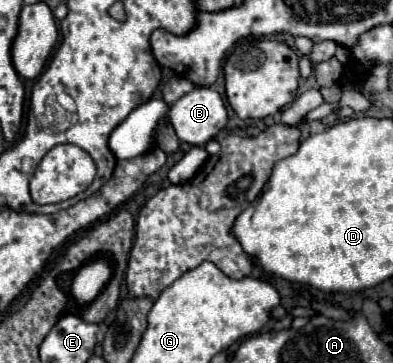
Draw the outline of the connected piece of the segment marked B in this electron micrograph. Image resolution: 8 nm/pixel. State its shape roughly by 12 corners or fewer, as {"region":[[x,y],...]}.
{"region":[[197,86],[169,108],[181,142],[203,146],[225,128],[219,92]]}

